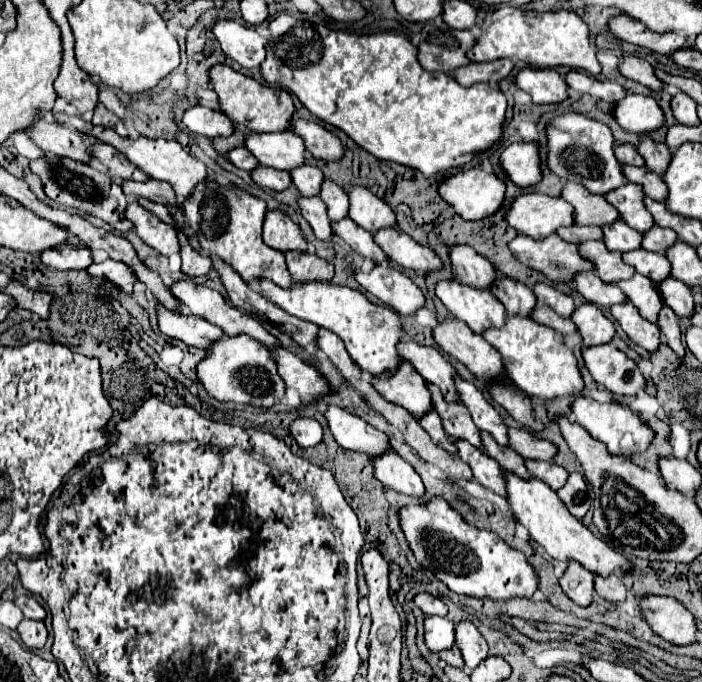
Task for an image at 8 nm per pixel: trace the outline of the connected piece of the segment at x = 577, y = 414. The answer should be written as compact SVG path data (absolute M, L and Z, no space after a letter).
M578 397L572 405L570 405L574 419L578 425L582 425L594 439L602 441L608 451L612 455L624 455L624 457L632 457L636 453L642 453L648 449L654 433L652 429L648 429L636 413L632 413L628 407L622 407L620 403L596 403L590 397Z

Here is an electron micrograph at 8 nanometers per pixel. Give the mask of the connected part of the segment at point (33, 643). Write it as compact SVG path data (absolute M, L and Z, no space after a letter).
M24 619L24 621L18 625L18 633L20 633L22 641L24 641L30 649L40 649L40 647L44 647L46 637L48 637L48 631L46 631L44 621L32 621L32 619Z

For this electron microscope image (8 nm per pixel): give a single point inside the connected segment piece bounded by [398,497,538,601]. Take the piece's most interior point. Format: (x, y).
(475, 562)

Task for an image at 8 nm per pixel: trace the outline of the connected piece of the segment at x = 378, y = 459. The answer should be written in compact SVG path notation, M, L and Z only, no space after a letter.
M388 451L388 455L374 455L372 465L374 465L374 477L386 489L394 489L404 495L424 497L424 485L420 475L396 451Z

